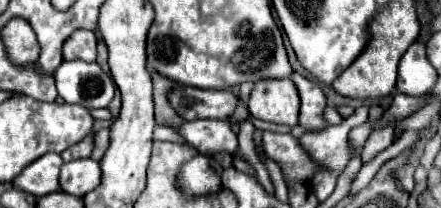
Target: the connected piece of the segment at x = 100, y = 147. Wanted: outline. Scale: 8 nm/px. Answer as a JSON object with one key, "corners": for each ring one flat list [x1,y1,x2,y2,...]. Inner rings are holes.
{"corners":[[100,129,100,131,96,133,96,139,94,139,94,151,92,151,92,159,94,159,94,161,100,161,102,155,106,153,108,143,110,143,108,135,110,135,108,129]]}

